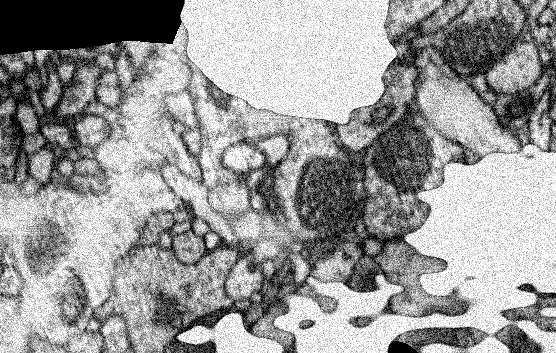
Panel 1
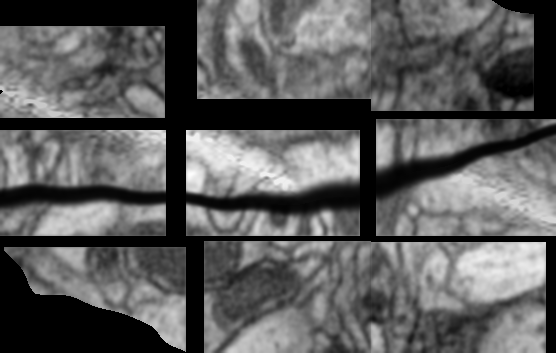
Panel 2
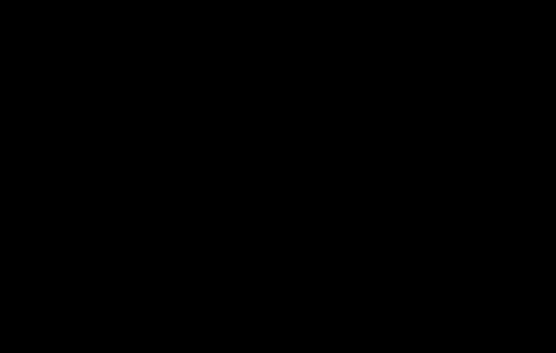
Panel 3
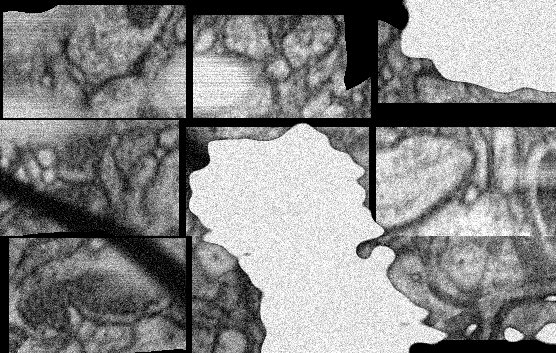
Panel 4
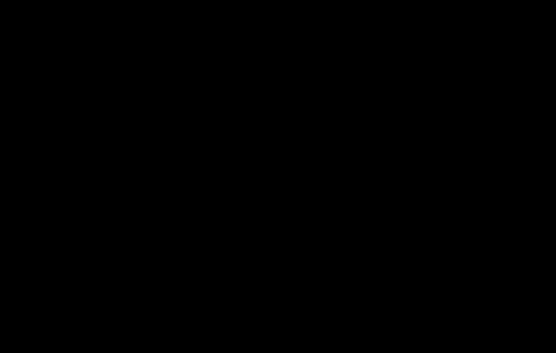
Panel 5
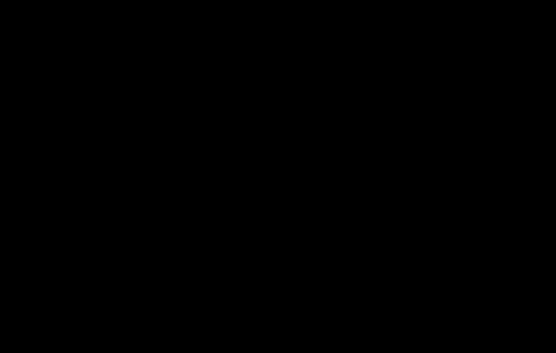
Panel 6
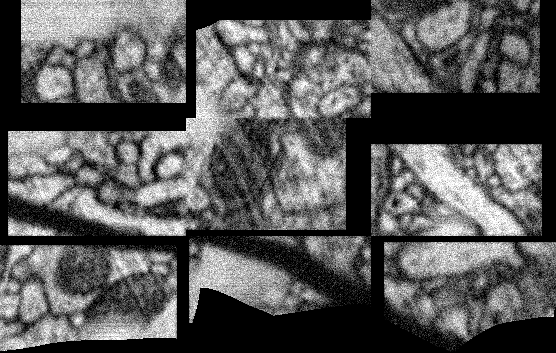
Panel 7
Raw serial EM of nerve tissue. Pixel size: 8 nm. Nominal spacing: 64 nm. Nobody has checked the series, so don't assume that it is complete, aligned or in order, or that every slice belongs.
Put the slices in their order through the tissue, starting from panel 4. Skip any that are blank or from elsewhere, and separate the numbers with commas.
4, 2, 7, 1

